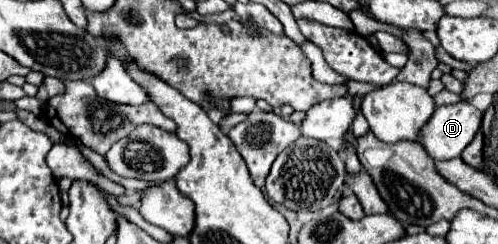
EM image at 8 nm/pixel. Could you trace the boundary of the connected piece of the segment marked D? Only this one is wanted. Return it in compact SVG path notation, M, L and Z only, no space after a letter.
M468 101L436 107L434 115L418 133L418 141L434 161L460 157L474 139L482 121L482 113Z

